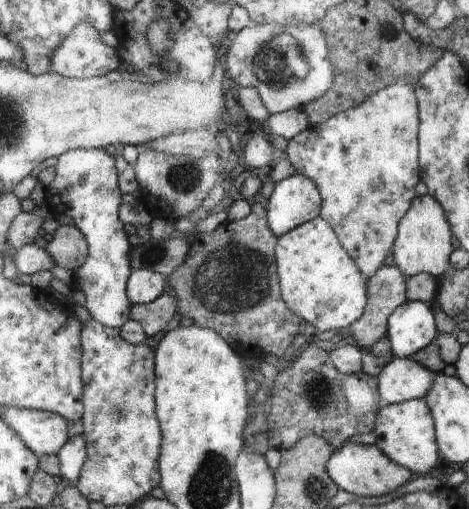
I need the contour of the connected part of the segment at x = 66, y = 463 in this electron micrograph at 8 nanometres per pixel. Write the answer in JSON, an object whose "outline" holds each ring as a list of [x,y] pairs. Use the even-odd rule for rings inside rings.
{"outline":[[[84,434],[76,435],[68,441],[59,455],[60,474],[77,484],[89,457],[88,441]]]}

